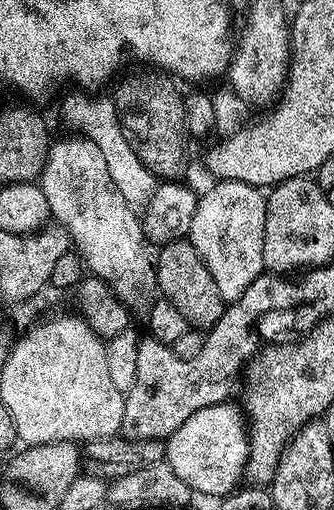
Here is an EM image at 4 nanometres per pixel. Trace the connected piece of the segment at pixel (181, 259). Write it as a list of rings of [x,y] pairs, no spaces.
[[[190,240],[170,241],[158,250],[155,283],[165,300],[173,303],[181,315],[185,315],[188,326],[210,331],[217,319],[221,319],[225,308],[223,296],[221,291],[217,291],[217,283],[213,283],[213,275],[209,275],[209,267],[205,267],[201,255],[197,255]]]

